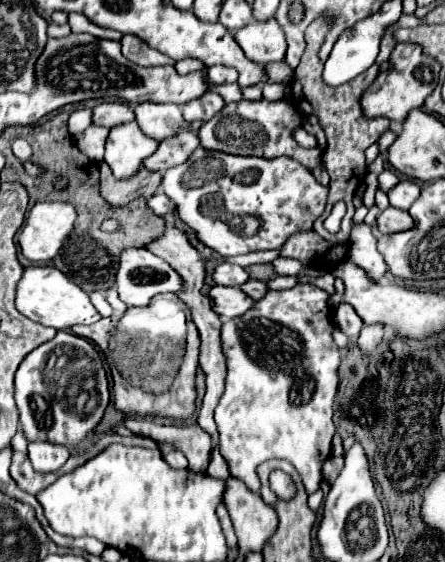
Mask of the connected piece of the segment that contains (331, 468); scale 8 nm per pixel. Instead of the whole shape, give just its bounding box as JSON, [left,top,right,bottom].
[323,457,343,483]

